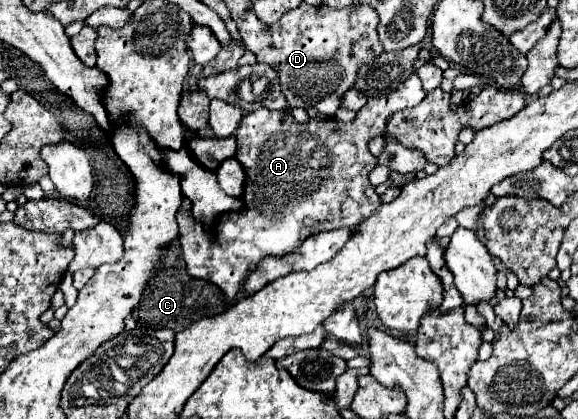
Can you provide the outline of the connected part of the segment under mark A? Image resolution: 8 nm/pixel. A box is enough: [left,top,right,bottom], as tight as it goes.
[177,74,425,302]

